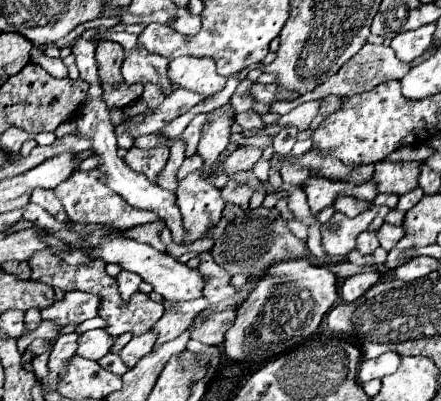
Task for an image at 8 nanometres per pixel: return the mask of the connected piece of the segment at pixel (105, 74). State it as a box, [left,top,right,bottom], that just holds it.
[97,40,143,108]

